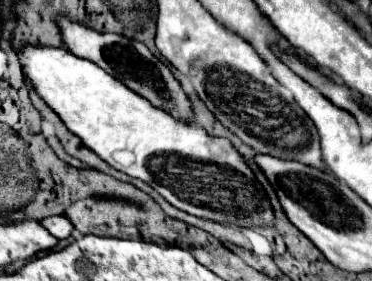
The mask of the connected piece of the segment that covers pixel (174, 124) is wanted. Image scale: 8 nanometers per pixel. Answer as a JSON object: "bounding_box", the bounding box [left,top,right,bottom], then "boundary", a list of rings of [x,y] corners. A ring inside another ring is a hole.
{"bounding_box":[20,45,274,227],"boundary":[[[28,45],[20,63],[26,79],[34,85],[34,89],[50,105],[50,109],[54,109],[58,117],[64,121],[64,125],[74,135],[78,135],[82,143],[88,149],[92,149],[100,159],[104,159],[110,167],[130,177],[142,179],[152,189],[156,189],[170,205],[194,217],[240,227],[272,225],[274,211],[262,207],[262,199],[268,203],[266,191],[258,183],[256,175],[252,173],[240,151],[228,139],[214,137],[194,123],[180,121],[180,117],[172,117],[168,111],[156,109],[146,97],[140,97],[92,61],[80,59],[74,53],[68,53],[66,49]]]}

